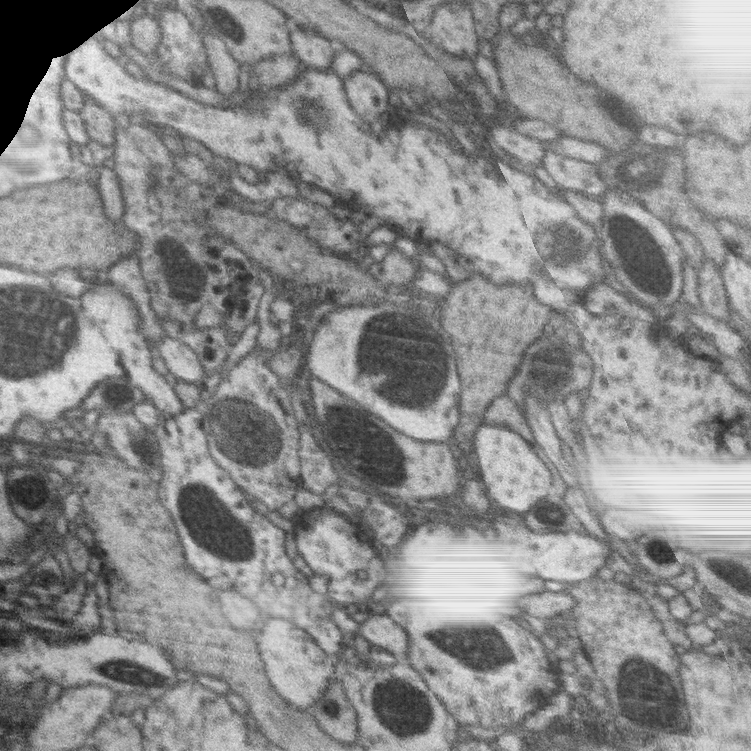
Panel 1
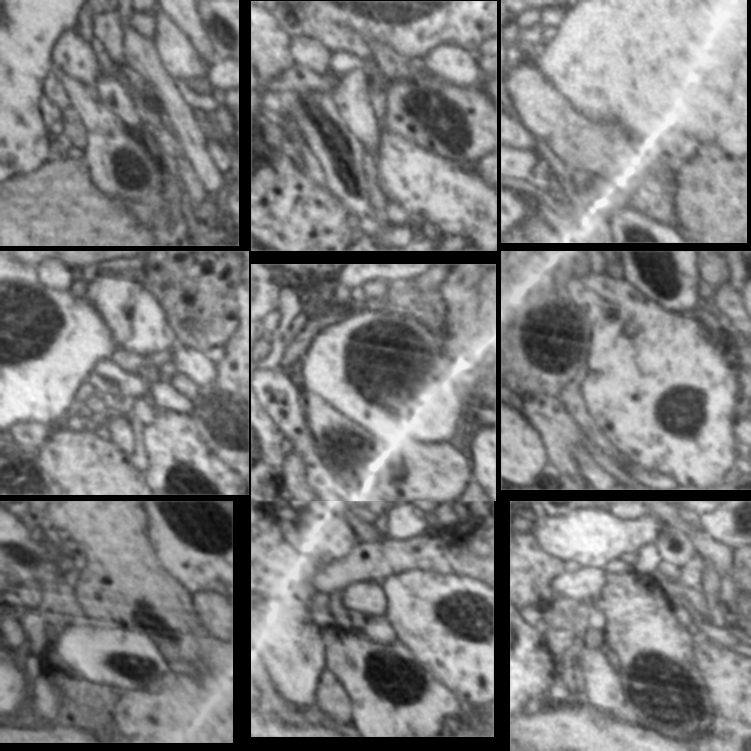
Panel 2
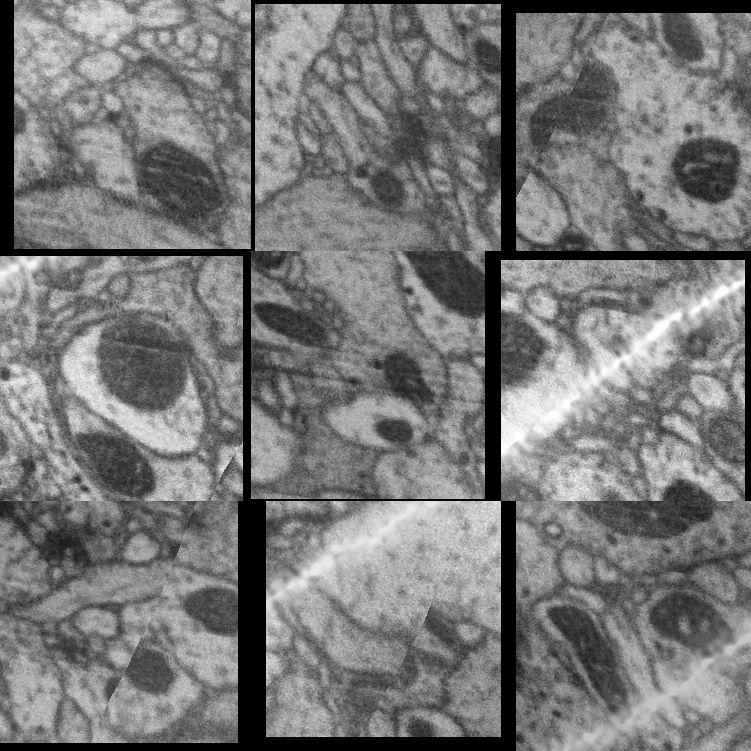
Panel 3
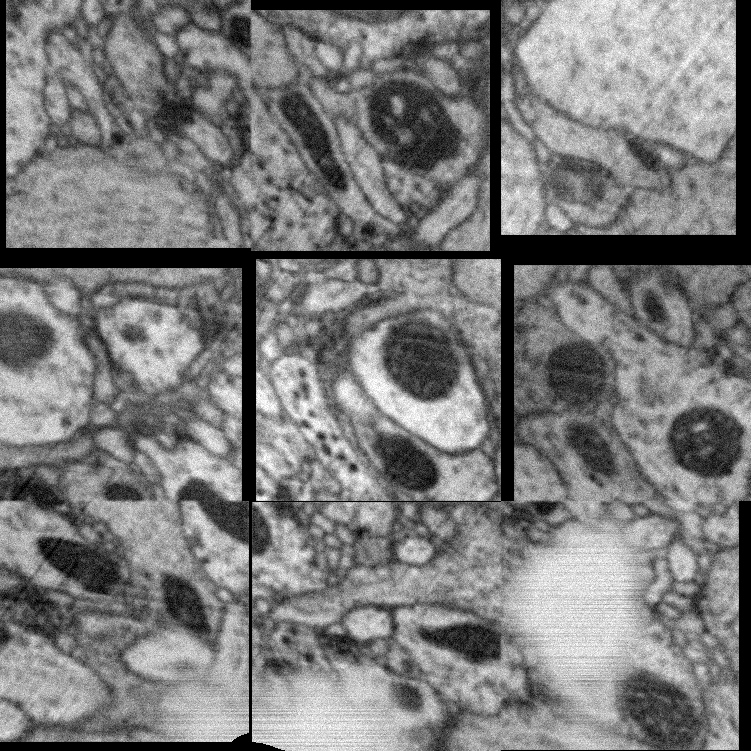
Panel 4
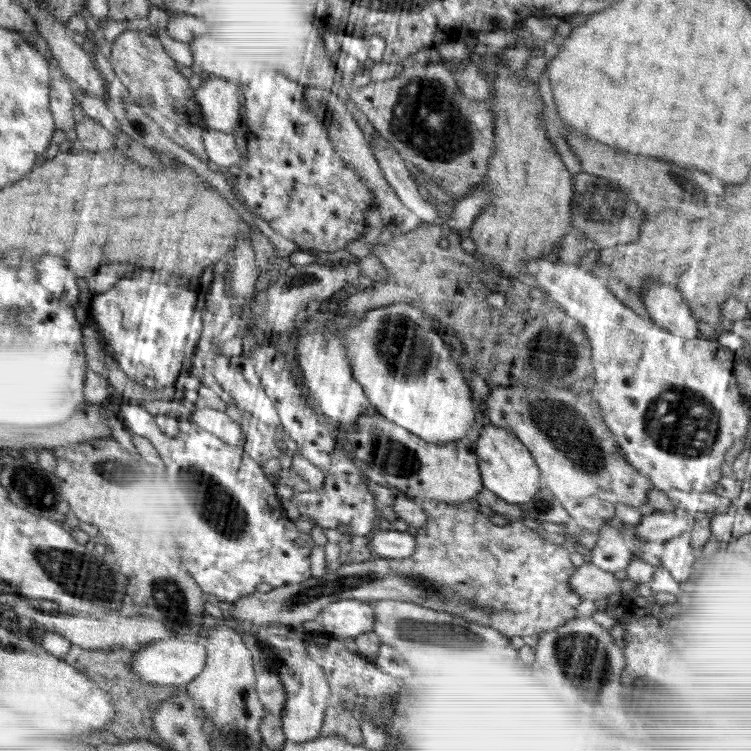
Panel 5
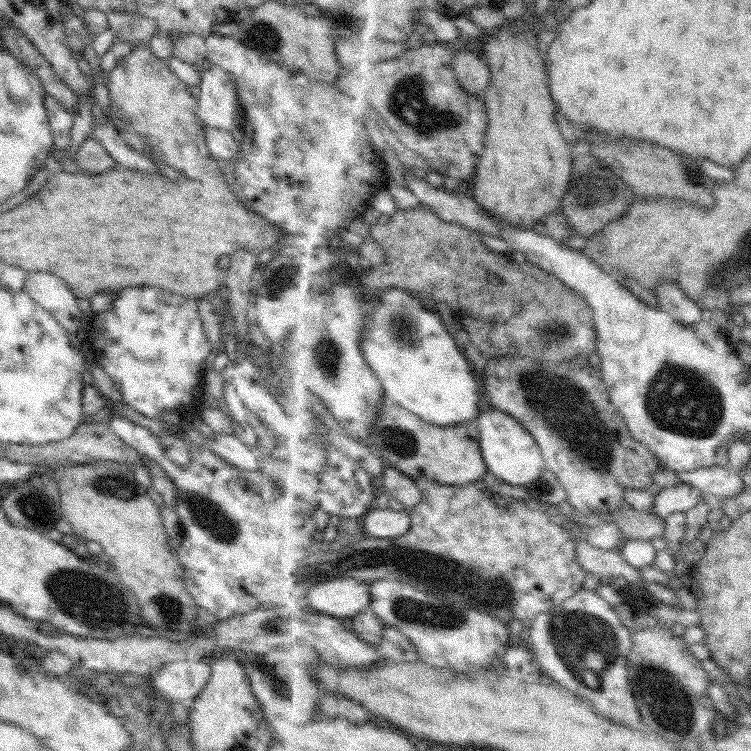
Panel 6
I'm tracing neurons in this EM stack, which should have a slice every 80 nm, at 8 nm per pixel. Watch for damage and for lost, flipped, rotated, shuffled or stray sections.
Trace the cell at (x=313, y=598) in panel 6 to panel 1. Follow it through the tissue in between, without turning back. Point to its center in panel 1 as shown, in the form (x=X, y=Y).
(x=380, y=630)

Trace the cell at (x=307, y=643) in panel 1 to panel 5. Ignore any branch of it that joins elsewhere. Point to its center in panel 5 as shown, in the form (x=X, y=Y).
(x=307, y=693)

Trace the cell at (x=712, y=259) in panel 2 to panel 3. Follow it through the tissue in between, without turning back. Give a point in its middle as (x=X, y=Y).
(x=745, y=43)

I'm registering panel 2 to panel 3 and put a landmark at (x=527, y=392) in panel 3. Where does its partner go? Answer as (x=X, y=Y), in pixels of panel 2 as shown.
(x=38, y=363)

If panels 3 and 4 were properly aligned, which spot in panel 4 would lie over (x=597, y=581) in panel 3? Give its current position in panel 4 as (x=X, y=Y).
(x=319, y=67)

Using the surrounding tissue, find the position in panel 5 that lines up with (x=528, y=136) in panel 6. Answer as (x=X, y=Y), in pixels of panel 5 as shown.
(x=529, y=156)

